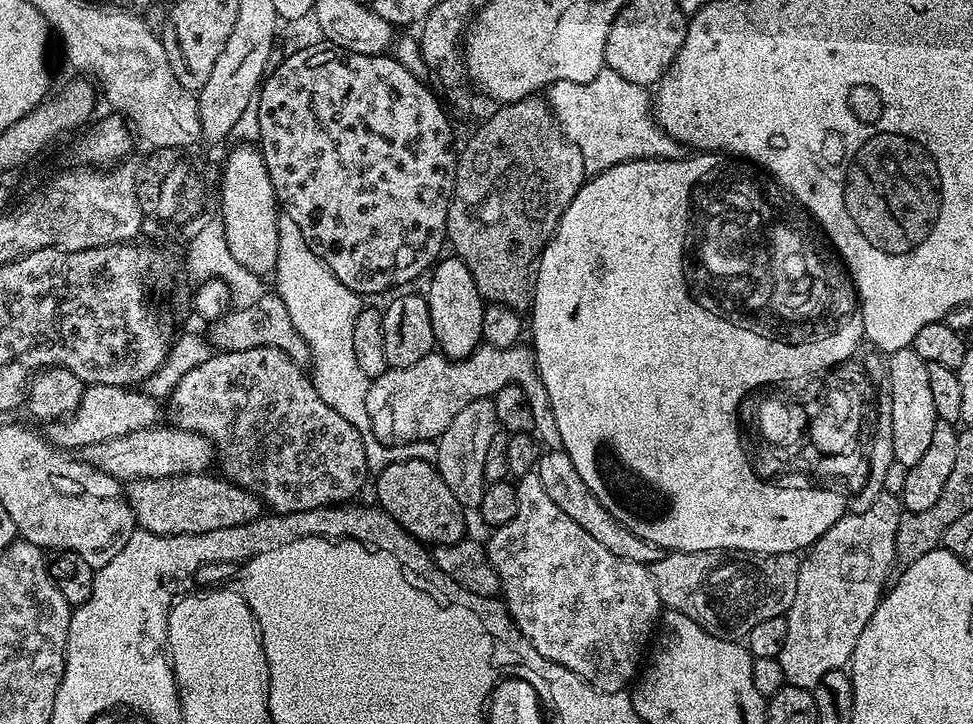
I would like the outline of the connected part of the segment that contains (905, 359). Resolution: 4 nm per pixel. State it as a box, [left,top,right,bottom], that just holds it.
[886,346,938,470]

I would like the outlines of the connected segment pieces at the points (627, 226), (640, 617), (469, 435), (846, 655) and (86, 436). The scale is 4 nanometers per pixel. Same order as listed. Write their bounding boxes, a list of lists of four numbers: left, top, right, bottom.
[[530,152,863,553],[486,472,662,692],[435,399,498,510],[778,492,901,689],[46,384,157,450]]

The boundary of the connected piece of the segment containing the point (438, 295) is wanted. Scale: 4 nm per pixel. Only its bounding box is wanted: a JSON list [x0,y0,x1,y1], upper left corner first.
[426,254,486,360]

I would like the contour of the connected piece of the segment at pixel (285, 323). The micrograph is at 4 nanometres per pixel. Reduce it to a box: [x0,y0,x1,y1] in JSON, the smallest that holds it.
[210,294,312,366]

